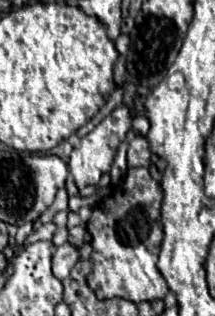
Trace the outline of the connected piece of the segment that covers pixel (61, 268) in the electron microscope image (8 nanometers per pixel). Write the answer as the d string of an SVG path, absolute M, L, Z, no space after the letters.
M66 242L66 244L58 246L58 250L56 250L54 258L52 258L52 272L54 272L54 276L64 280L70 274L72 266L78 262L78 258L80 258L80 250L74 244Z

